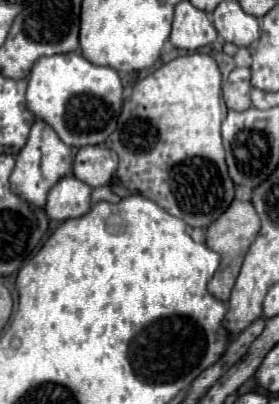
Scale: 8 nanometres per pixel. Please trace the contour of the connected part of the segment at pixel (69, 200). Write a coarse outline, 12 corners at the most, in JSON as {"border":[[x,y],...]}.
{"border":[[63,177],[47,197],[55,221],[83,217],[91,187]]}

